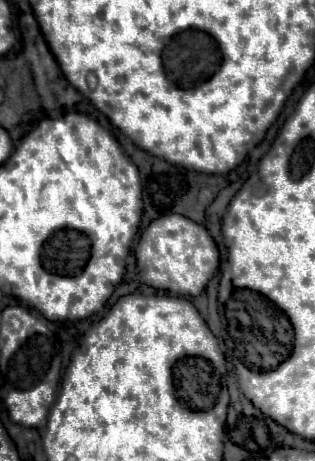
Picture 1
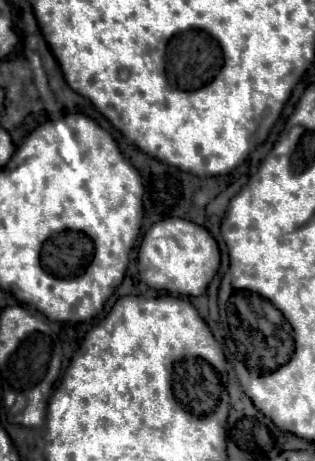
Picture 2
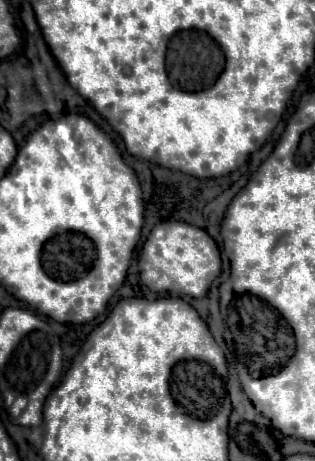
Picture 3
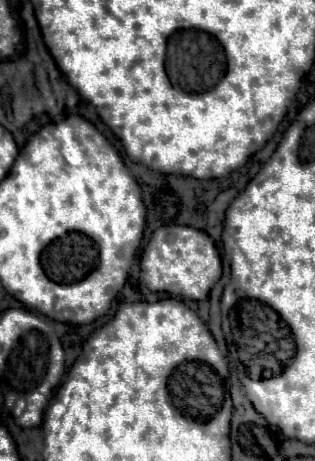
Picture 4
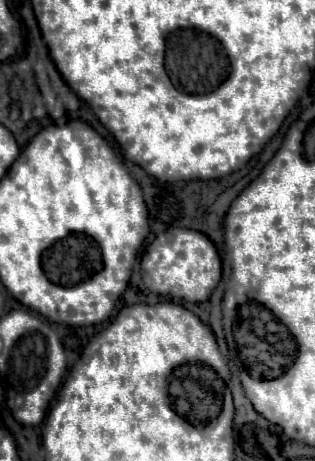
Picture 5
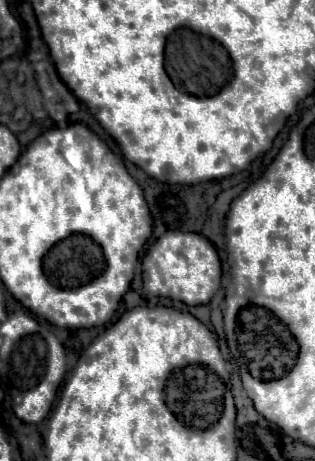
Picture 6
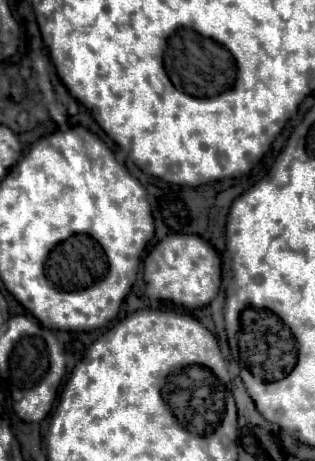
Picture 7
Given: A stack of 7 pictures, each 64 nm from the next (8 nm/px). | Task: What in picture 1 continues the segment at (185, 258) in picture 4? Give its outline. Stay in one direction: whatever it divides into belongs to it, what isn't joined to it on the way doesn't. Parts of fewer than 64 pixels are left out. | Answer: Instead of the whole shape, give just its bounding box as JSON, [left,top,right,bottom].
[136,214,218,296]

